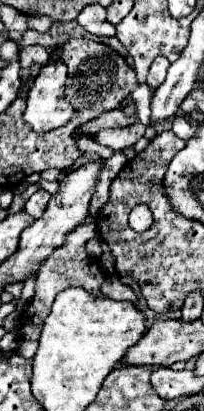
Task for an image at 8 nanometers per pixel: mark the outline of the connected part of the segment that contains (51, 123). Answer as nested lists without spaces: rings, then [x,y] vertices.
[[[60,59],[42,65],[40,73],[36,75],[26,97],[26,111],[22,115],[22,119],[36,133],[52,131],[72,119],[74,107],[64,95],[66,79],[68,69],[64,63],[60,63]]]

